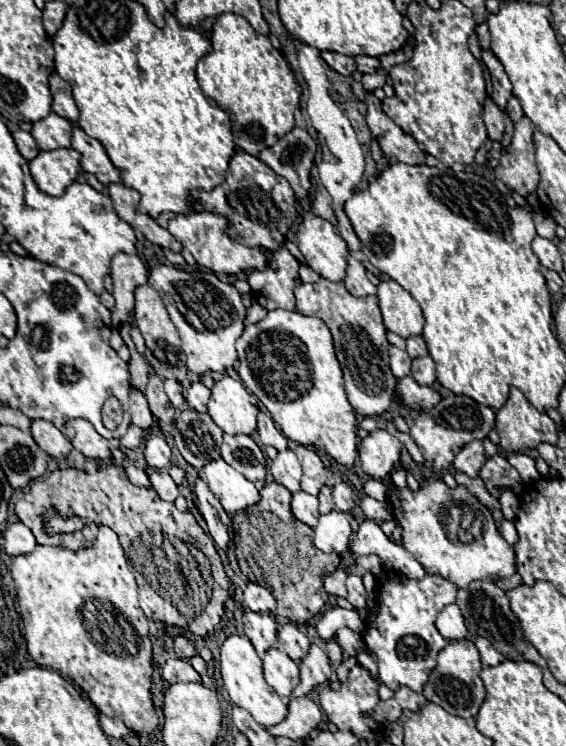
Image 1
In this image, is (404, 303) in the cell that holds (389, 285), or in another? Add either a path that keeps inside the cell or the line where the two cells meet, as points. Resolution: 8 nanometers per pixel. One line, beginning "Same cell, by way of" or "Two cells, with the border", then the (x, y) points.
Same cell, by way of (396, 292)

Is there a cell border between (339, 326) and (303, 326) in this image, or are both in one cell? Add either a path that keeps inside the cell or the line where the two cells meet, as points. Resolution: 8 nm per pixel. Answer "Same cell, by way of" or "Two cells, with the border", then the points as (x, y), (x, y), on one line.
Two cells, with the border (296, 309), (304, 316), (320, 318), (328, 326), (333, 336), (335, 353), (343, 372), (345, 391), (352, 405)

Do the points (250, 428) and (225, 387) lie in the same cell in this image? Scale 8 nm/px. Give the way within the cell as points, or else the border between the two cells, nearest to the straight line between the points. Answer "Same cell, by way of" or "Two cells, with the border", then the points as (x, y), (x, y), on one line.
Same cell, by way of (232, 407)

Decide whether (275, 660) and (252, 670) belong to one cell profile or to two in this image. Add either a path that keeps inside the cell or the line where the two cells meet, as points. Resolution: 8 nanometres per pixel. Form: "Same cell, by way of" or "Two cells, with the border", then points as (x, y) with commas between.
Two cells, with the border (261, 657), (263, 662), (263, 675), (266, 679), (266, 682), (283, 699), (288, 700)

